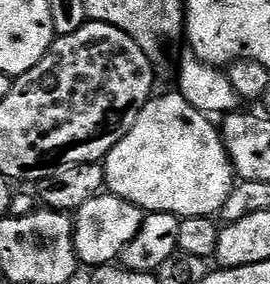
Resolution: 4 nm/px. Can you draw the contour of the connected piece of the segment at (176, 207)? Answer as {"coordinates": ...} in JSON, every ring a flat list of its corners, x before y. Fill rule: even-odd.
{"coordinates":[[180,95,159,97,150,100,137,116,133,130,105,157,103,164,108,192,144,209,146,213,170,213,182,219,220,214,223,203,227,203,227,195,231,195,233,190,235,174,225,145,221,142,218,126,212,125,206,114]]}

